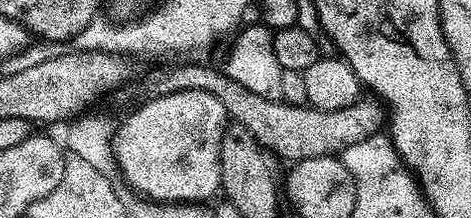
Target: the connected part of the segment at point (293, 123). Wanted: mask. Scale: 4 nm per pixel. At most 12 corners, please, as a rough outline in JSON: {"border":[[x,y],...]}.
{"border":[[210,65],[158,69],[147,98],[216,95],[286,163],[341,154],[379,132],[383,102],[266,101]]}

